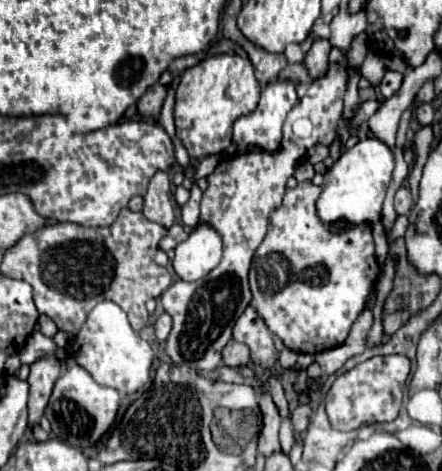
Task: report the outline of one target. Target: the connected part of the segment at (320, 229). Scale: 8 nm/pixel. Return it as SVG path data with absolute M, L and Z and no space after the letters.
M311 180L299 182L295 188L287 188L283 204L269 218L267 236L257 248L257 258L253 258L249 270L253 308L263 318L271 334L279 336L283 344L297 354L317 354L345 342L351 324L361 314L361 308L365 308L381 274L369 222L347 224L347 220L337 220L335 226L339 232L331 230L317 216L315 202L321 192L323 188L315 186Z

